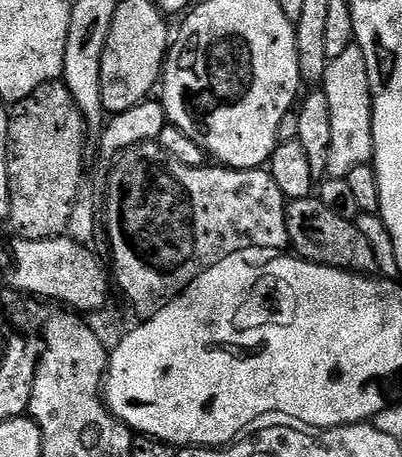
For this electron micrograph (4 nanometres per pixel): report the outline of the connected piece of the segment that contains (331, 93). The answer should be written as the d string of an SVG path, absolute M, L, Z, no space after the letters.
M354 45L340 57L331 59L325 70L323 89L331 108L331 153L327 153L325 175L330 179L345 179L351 169L359 169L359 165L370 165L373 161L373 98L363 49Z

